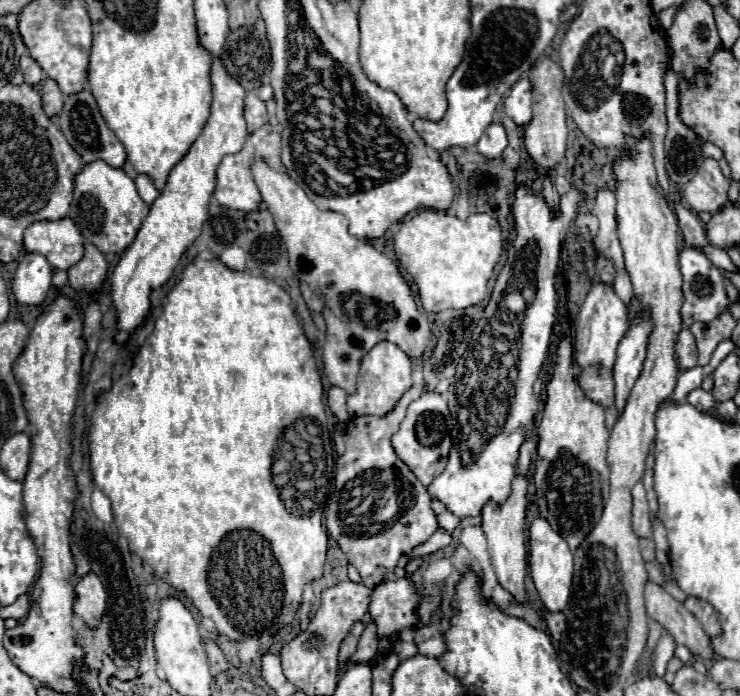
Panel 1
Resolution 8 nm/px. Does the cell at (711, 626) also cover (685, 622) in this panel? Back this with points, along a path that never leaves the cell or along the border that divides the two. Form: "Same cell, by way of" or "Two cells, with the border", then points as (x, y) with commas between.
Two cells, with the border (683, 602), (684, 606), (696, 617), (696, 620), (698, 620), (698, 622), (702, 625), (703, 631), (708, 636), (711, 637)

